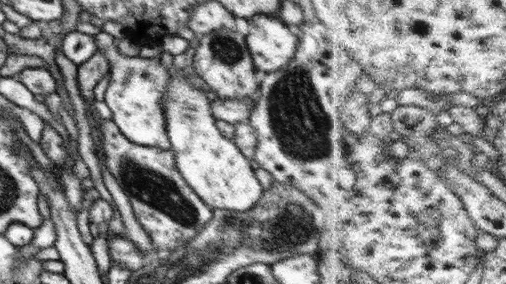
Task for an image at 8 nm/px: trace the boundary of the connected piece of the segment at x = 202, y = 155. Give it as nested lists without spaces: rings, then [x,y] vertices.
[[[171,76],[161,105],[165,109],[165,129],[177,170],[189,188],[211,209],[230,212],[252,209],[260,201],[264,190],[255,178],[250,160],[233,140],[220,132],[205,92],[187,80]]]

